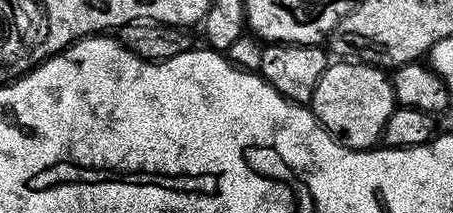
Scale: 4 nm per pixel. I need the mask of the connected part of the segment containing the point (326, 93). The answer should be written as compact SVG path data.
M337 59L325 68L323 79L315 86L311 108L338 143L349 149L371 149L384 138L387 119L391 119L395 108L393 82L386 70L375 65Z

